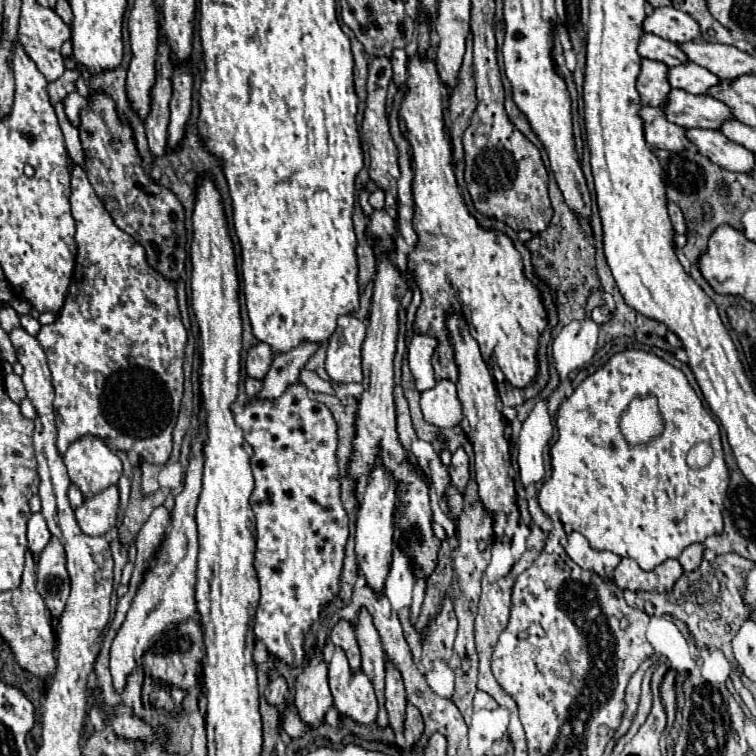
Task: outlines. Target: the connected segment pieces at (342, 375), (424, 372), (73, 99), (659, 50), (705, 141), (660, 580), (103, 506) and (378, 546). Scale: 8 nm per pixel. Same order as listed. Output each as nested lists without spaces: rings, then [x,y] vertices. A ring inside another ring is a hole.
[[[353,315],[337,319],[337,329],[327,345],[327,373],[337,383],[361,381],[361,345],[365,341],[365,323]]]
[[[413,335],[407,347],[407,361],[419,393],[435,387],[435,375],[431,367],[431,355],[435,347],[437,347],[437,341],[427,335]]]
[[[77,91],[69,93],[69,95],[65,97],[65,101],[63,101],[65,115],[67,115],[67,119],[71,121],[71,125],[77,127],[77,129],[79,129],[79,123],[81,123],[81,109],[85,109],[85,105],[89,105],[89,101],[87,101],[83,95],[79,95]]]
[[[643,33],[641,41],[639,41],[639,55],[645,59],[653,59],[653,61],[661,61],[669,67],[679,65],[683,61],[687,61],[687,55],[679,49],[677,43],[673,41],[665,41],[653,33]]]
[[[687,129],[687,139],[697,147],[697,151],[709,157],[713,163],[727,171],[751,173],[753,153],[745,147],[729,141],[721,131],[713,129]]]
[[[621,559],[615,569],[613,581],[619,589],[631,591],[651,591],[651,593],[669,593],[675,581],[683,575],[683,567],[677,559],[667,559],[653,571],[643,571],[633,559]]]
[[[107,487],[99,495],[85,499],[83,505],[75,511],[77,525],[85,535],[105,535],[115,527],[117,519],[119,491],[117,487]]]
[[[377,461],[377,467],[371,471],[371,477],[367,483],[363,505],[357,515],[357,533],[355,533],[355,553],[357,553],[359,571],[365,575],[367,585],[377,595],[383,593],[385,577],[389,575],[389,561],[393,555],[393,513],[395,513],[395,507],[397,507],[395,479]]]

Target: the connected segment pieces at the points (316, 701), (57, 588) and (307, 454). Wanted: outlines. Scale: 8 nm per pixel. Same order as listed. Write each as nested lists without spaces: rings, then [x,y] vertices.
[[[315,651],[315,657],[297,677],[295,711],[307,727],[319,727],[331,705],[333,697],[327,685],[327,663],[323,661],[323,655]]]
[[[51,537],[37,563],[37,591],[41,593],[47,611],[59,619],[69,599],[69,571],[65,565],[65,549],[57,537]]]
[[[295,383],[291,385],[279,399],[269,399],[269,401],[255,401],[249,407],[245,407],[239,415],[235,415],[235,423],[237,427],[243,431],[245,441],[253,447],[253,457],[251,457],[251,469],[253,469],[253,479],[255,479],[255,489],[251,493],[251,509],[255,513],[257,519],[257,549],[255,549],[255,561],[253,567],[257,571],[257,579],[261,585],[261,599],[259,599],[259,607],[257,607],[257,617],[255,617],[255,639],[261,641],[267,651],[287,663],[289,667],[293,665],[301,665],[305,661],[305,635],[309,633],[311,625],[319,619],[321,611],[325,605],[329,605],[341,589],[341,569],[343,569],[343,553],[345,553],[345,541],[347,541],[347,513],[341,505],[339,493],[341,493],[341,485],[339,485],[339,467],[337,467],[337,423],[331,415],[331,411],[309,397],[309,391],[305,389],[305,385]]]

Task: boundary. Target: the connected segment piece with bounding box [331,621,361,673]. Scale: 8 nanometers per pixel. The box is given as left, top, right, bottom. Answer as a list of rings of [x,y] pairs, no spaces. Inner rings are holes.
[[[339,621],[331,631],[331,643],[345,651],[349,667],[353,669],[353,673],[359,673],[361,671],[361,651],[357,649],[357,635],[353,633],[353,625],[349,625],[347,621]]]

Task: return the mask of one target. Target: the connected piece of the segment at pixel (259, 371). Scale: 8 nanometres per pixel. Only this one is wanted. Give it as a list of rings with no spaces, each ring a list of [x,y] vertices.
[[[257,343],[253,349],[249,349],[247,353],[247,361],[245,361],[245,369],[247,375],[253,379],[263,379],[263,375],[267,373],[269,365],[273,361],[273,353],[271,347],[265,343]]]

